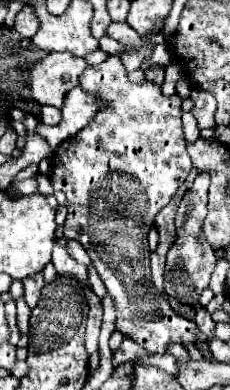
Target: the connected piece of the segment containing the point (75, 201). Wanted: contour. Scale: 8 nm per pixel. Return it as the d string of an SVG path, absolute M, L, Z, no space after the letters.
M116 56L106 58L102 64L88 66L80 76L80 88L100 98L104 106L86 128L64 140L52 156L50 182L54 190L62 190L66 194L64 206L68 208L68 218L64 224L64 238L78 240L90 256L96 256L92 258L92 264L96 266L102 282L108 288L108 294L114 300L118 332L132 338L148 352L158 354L164 354L168 342L194 342L196 338L206 340L194 322L178 316L168 300L156 294L150 278L148 230L154 224L154 216L172 200L174 192L180 188L192 168L180 124L182 100L176 94L166 98L160 86L150 80L130 82L126 68Z

